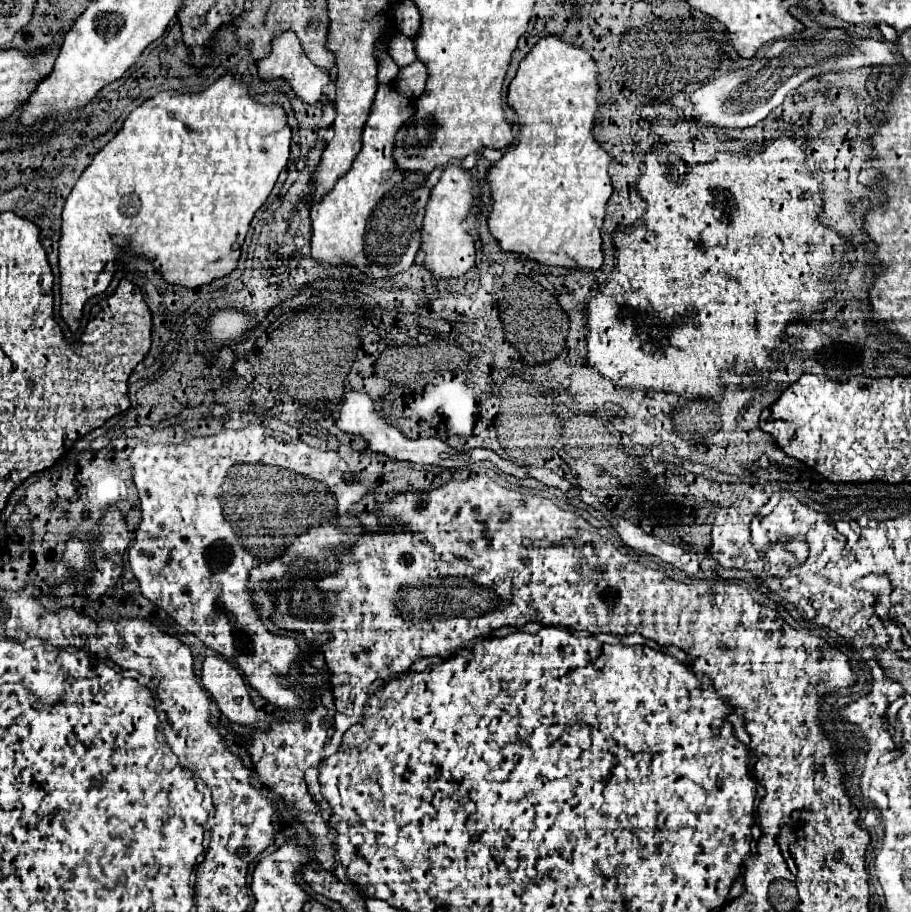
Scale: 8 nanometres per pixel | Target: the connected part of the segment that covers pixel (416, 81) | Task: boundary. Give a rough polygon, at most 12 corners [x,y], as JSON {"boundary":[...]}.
{"boundary":[[420,61],[402,67],[396,85],[418,99],[424,91],[428,71]]}

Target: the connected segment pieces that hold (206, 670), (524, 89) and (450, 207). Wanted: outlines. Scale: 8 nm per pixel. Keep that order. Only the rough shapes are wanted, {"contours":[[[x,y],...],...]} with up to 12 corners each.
{"contours":[[[206,657],[202,685],[238,725],[258,727],[242,675]],[[544,35],[488,171],[504,251],[598,269],[598,65]],[[454,159],[430,193],[424,265],[460,277],[476,257],[464,219],[472,171]]]}

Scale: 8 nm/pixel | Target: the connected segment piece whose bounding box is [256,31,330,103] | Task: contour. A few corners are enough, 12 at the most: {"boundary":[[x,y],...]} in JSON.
{"boundary":[[294,31],[272,39],[256,63],[262,79],[286,77],[306,103],[320,101],[330,73],[314,67]]}

